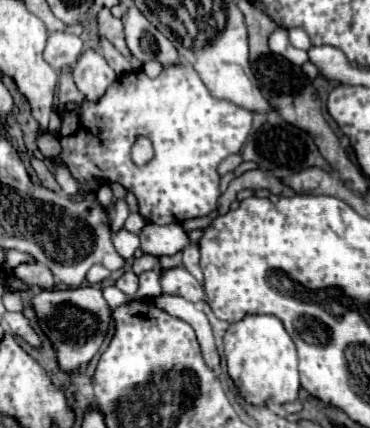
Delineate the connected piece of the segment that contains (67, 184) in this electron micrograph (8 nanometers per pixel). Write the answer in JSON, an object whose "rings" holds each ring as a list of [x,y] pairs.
{"rings":[[[58,166],[56,170],[54,170],[54,176],[56,176],[56,180],[58,180],[58,184],[60,184],[60,188],[62,188],[62,194],[66,194],[66,196],[74,196],[80,188],[86,188],[84,184],[80,186],[72,176],[70,176],[70,172],[68,172],[68,168],[62,168],[62,166]]]}

